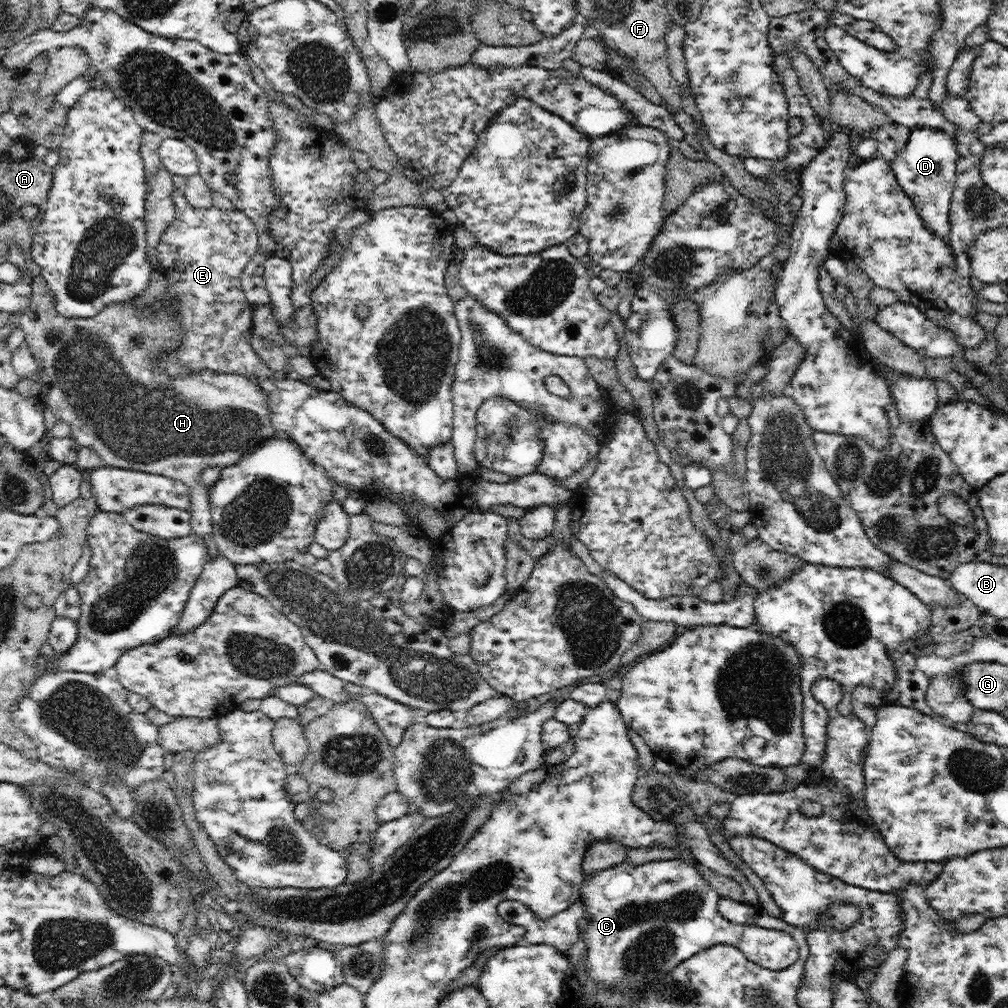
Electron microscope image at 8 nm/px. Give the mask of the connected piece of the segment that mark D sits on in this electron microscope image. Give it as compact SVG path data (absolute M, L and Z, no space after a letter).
M914 126L904 150L891 162L899 185L914 203L916 212L936 236L950 244L950 200L955 189L956 160L958 160L957 137L950 138L944 131L929 126Z

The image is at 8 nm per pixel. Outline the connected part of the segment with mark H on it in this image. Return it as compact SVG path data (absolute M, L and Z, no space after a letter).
M160 270L151 272L149 285L142 296L136 296L130 302L110 304L100 314L88 319L62 317L56 311L50 287L41 274L31 280L31 292L32 302L20 313L19 328L26 335L25 342L40 370L40 402L48 406L57 419L70 426L70 437L78 447L88 447L97 452L101 464L162 474L189 486L191 501L187 510L191 532L206 541L208 561L214 560L219 552L211 536L209 487L200 483L200 474L210 467L234 466L244 454L275 436L275 429L270 424L268 395L242 374L216 374L203 369L183 378L172 378L160 371L162 365L158 358L164 358L167 352L178 348L182 342L180 318L172 309L176 299L168 307L150 313L152 302L168 296L166 275Z

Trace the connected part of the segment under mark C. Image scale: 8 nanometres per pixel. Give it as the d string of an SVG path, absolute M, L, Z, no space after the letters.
M682 858L654 860L638 866L625 861L618 866L583 876L580 903L585 914L578 926L584 929L581 938L587 943L586 973L597 982L598 988L604 991L611 991L614 987L628 987L630 993L642 994L646 985L664 980L675 966L693 954L720 943L738 947L747 959L773 971L784 970L794 964L799 956L800 945L787 932L762 929L760 926L738 925L723 918L718 913L718 900L721 896L698 873L694 861Z

